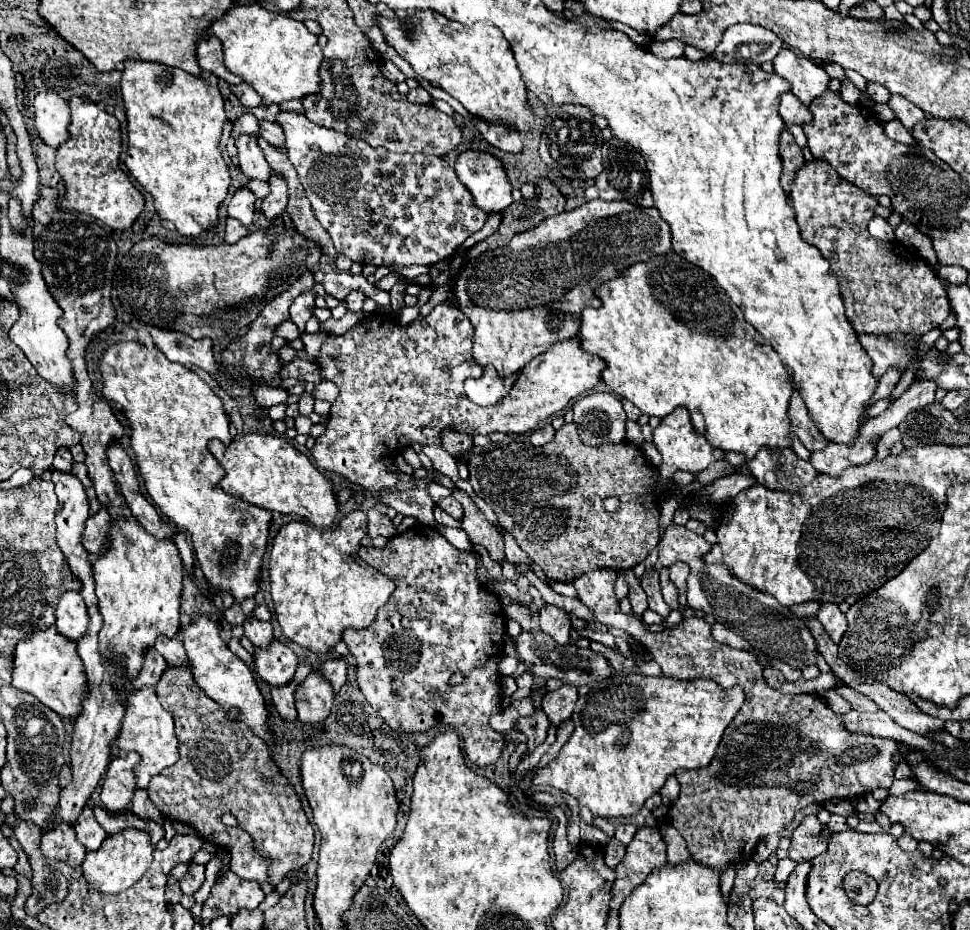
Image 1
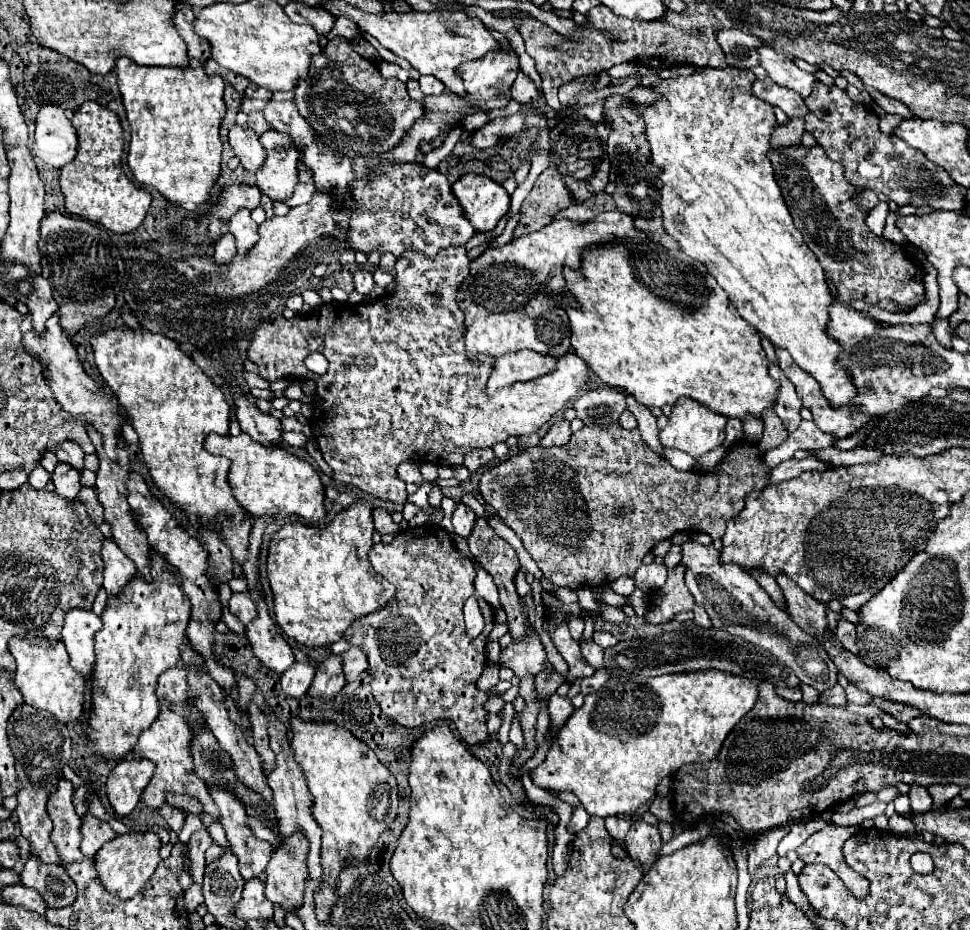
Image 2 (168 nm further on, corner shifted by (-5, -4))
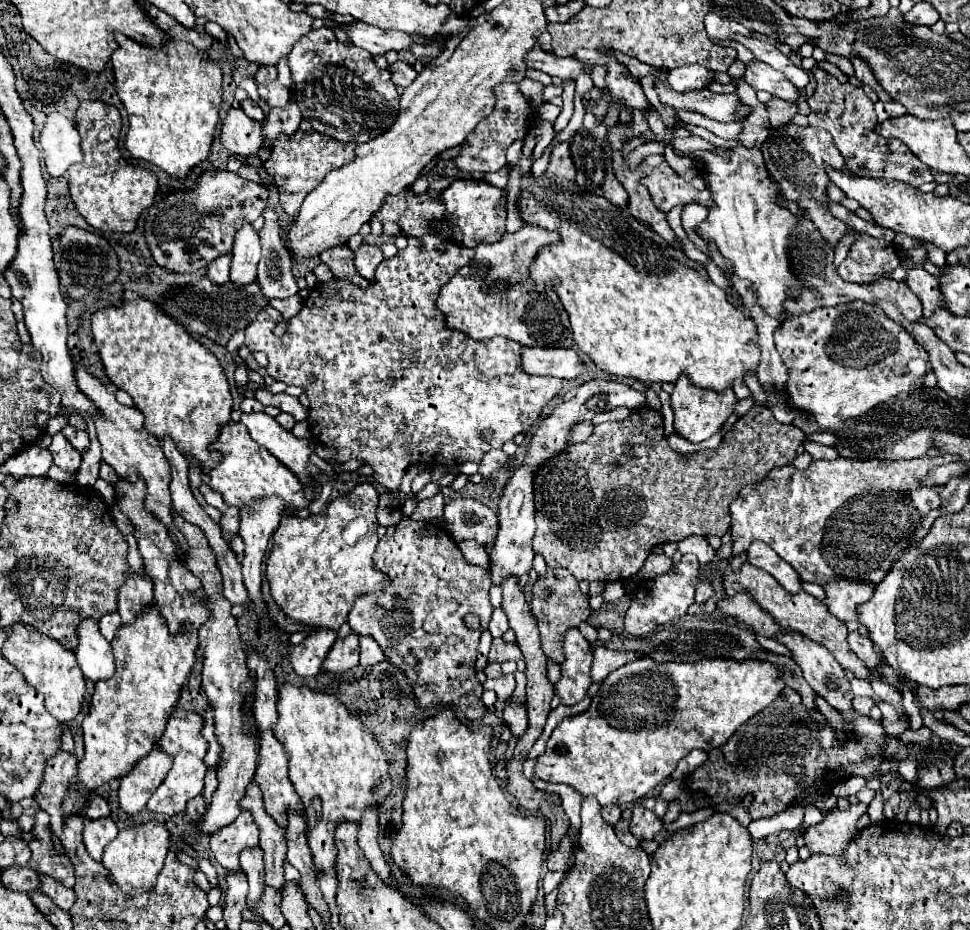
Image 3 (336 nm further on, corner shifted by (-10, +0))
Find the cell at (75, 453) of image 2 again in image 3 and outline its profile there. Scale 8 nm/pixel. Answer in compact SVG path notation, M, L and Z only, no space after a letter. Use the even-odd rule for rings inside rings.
M67 425L67 427L61 429L61 433L65 435L65 439L67 439L71 445L75 445L75 449L77 449L79 453L85 453L85 451L89 449L89 437L87 437L85 431Z

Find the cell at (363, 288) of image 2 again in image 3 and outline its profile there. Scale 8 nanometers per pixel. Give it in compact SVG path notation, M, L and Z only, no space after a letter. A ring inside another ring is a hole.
M363 243L363 245L357 249L357 253L355 253L353 265L355 265L355 269L357 269L367 281L371 281L371 277L375 277L377 265L379 265L383 259L385 259L385 257L383 257L383 253L381 253L381 249L379 249L377 245L373 245L373 243Z

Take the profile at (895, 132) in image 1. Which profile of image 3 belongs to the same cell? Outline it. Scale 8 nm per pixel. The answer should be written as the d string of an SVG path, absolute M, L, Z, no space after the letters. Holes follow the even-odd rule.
M877 101L875 103L875 111L877 111L877 117L879 117L879 123L881 121L887 121L887 119L893 119L893 117L899 117L899 115L905 115L907 109L895 101L889 101L889 103L883 103L883 101Z

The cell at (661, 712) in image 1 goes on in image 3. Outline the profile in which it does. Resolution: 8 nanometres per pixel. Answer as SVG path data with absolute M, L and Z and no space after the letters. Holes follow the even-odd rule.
M651 659L631 661L601 683L585 713L565 717L555 727L545 755L537 759L535 775L541 781L571 785L585 797L595 795L601 807L635 803L661 785L689 751L711 751L725 745L737 727L771 705L783 687L779 671L767 661L697 661L695 665L659 665Z

